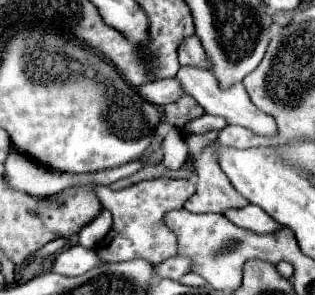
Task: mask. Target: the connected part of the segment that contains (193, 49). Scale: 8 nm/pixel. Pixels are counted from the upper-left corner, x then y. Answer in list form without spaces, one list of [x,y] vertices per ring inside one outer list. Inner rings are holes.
[[[190,37],[188,41],[184,41],[184,45],[180,45],[180,49],[178,49],[178,57],[180,57],[180,65],[210,69],[210,61],[208,61],[206,51],[198,37]]]

